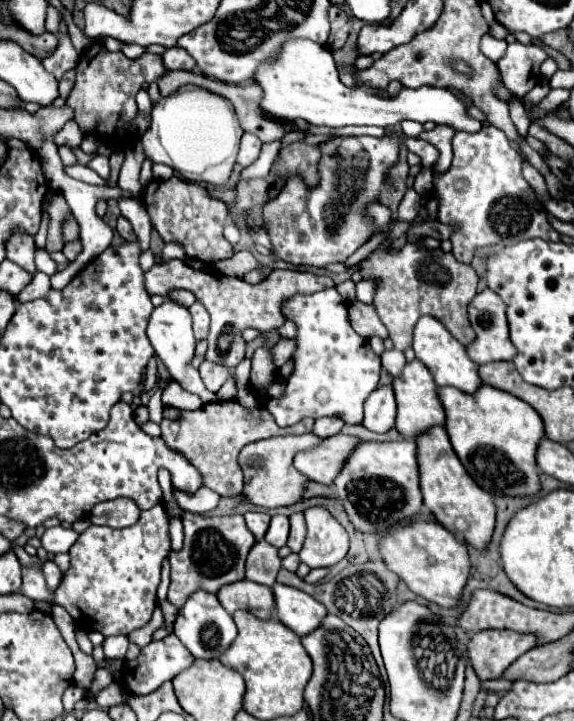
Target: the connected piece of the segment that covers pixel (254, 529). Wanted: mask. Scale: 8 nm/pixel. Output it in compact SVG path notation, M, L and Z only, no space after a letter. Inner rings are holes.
M246 512L244 518L246 518L248 530L256 536L256 540L262 540L266 530L268 530L268 524L270 524L270 514L266 514L266 512Z

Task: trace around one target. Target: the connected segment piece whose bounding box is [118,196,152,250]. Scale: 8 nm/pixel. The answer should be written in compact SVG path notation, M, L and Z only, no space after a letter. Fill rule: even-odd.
M118 198L118 206L120 206L120 212L124 218L130 220L130 224L134 226L134 232L138 236L138 242L140 242L140 248L142 250L148 250L148 242L150 242L150 230L152 230L152 222L150 222L150 216L146 214L146 206L140 202L140 200L134 200L134 198Z

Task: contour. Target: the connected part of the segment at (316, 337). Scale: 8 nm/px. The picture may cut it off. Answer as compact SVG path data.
M324 288L308 296L290 298L284 316L298 326L298 348L294 352L296 368L286 380L286 392L278 400L268 400L266 410L278 426L292 426L302 418L340 416L348 424L362 422L362 404L380 380L380 356L372 352L362 336L358 336L348 320L348 306L336 288Z

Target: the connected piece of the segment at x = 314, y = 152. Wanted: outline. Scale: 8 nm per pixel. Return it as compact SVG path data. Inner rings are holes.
M302 140L294 142L288 148L280 150L280 160L276 170L292 176L292 174L302 174L308 186L316 186L318 184L318 172L316 172L316 162L320 158L320 152L316 146L308 146Z

